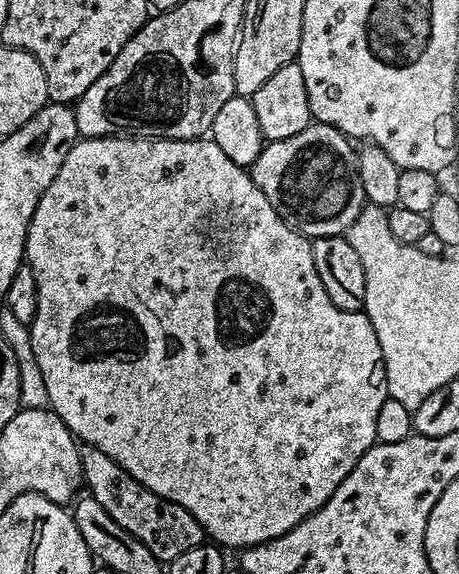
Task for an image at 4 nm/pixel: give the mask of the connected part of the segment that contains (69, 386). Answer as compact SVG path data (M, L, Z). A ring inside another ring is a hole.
M92 136L79 139L78 143L72 146L72 150L68 150L68 158L64 158L64 166L60 166L56 178L52 178L48 190L44 190L40 202L36 202L36 214L32 214L32 222L28 226L26 235L24 260L36 278L38 305L36 306L36 318L29 324L29 330L32 353L35 355L36 363L40 366L47 386L49 407L82 444L91 444L96 446L96 450L104 450L104 454L108 454L108 458L112 458L124 471L132 474L132 478L136 478L136 482L148 486L148 490L184 506L184 510L188 510L188 514L192 514L192 518L196 518L196 522L200 522L207 537L223 549L255 548L258 544L266 544L269 540L275 540L288 534L288 530L292 530L299 522L308 519L313 512L326 505L328 498L332 498L332 494L340 486L340 482L344 482L344 478L348 478L348 474L352 474L358 459L375 444L376 417L378 417L380 406L384 406L388 393L386 390L386 367L382 361L380 338L376 338L376 330L372 330L372 322L367 318L365 311L340 310L332 302L332 298L328 298L328 290L324 290L324 282L320 282L320 274L316 274L316 262L312 258L311 241L292 226L288 226L288 222L284 222L284 218L280 218L280 214L276 214L276 210L272 206L272 202L268 202L264 190L260 190L260 186L256 186L256 182L252 182L249 171L236 166L236 162L232 162L232 158L228 158L228 154L224 154L224 150L220 150L220 146L216 146L213 139L155 140L137 136Z

